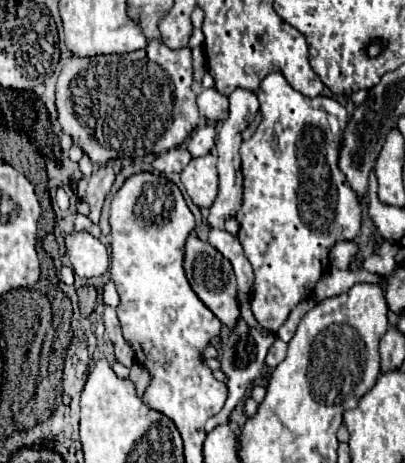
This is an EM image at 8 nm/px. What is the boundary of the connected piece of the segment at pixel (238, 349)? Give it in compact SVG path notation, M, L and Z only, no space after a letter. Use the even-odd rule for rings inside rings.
M240 320L238 326L232 328L230 338L224 338L224 340L222 340L222 358L220 358L220 362L222 362L222 372L226 372L226 376L228 376L228 382L226 382L226 386L228 386L228 400L226 400L224 408L220 410L220 414L216 414L214 418L210 418L210 420L206 422L206 432L214 430L214 428L220 426L220 424L226 424L232 408L244 400L246 390L252 388L252 384L256 382L256 378L262 374L264 358L266 358L266 352L268 352L268 348L272 346L274 338L276 338L276 336L264 336L264 334L260 334L260 332L254 330L254 328L248 328L246 322Z

